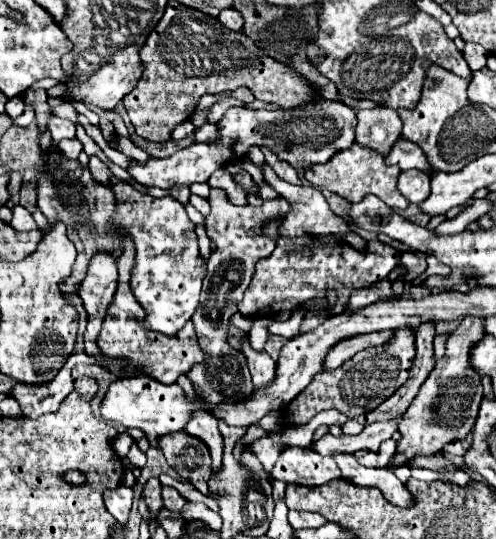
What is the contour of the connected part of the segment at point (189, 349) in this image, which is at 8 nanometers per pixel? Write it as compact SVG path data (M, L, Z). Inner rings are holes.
M129 241L123 243L123 253L117 257L117 267L119 287L109 305L97 345L105 357L125 361L125 371L121 377L147 375L163 385L173 385L179 375L185 375L195 363L203 361L203 351L197 343L193 321L189 321L189 325L185 325L177 337L161 337L161 333L149 333L149 329L141 325L141 317L145 317L145 313L141 313L141 305L135 303L135 297L129 289L129 273L133 267L133 245L129 245Z

